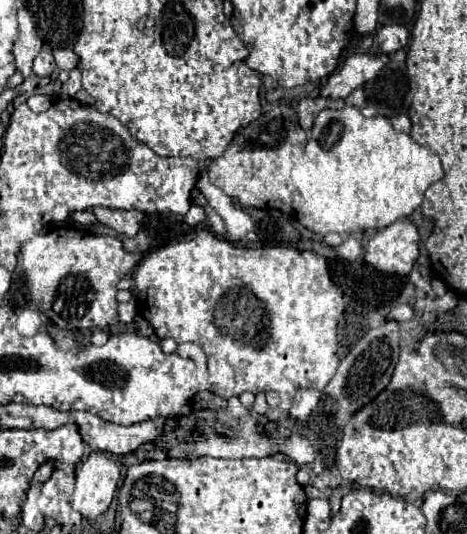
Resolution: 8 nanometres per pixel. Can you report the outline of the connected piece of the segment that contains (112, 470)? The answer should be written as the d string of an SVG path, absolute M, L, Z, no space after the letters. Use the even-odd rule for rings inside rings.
M92 452L76 470L76 490L72 494L72 508L84 518L98 518L108 510L120 482L120 468L116 456Z

